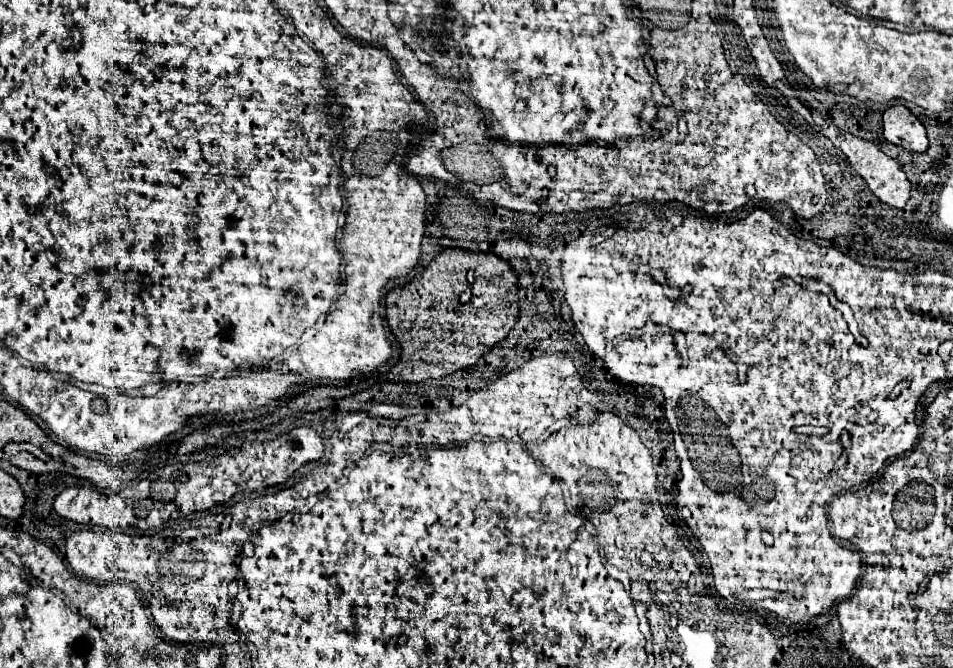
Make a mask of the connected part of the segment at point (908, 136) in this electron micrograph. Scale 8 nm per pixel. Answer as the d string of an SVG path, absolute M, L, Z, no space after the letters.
M891 106L885 110L883 128L885 140L905 150L925 152L929 146L923 124L905 106Z

